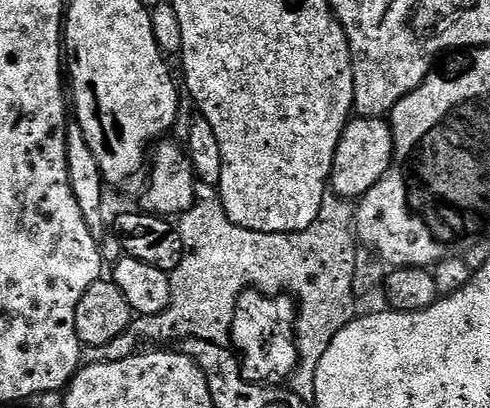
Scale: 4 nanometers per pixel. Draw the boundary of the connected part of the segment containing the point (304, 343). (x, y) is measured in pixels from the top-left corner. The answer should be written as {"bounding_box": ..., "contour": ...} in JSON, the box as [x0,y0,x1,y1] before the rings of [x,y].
{"bounding_box":[85,194,357,378],"contour":[[[328,194],[323,197],[323,205],[321,210],[317,214],[317,218],[308,228],[301,230],[300,232],[254,232],[248,228],[239,228],[232,220],[230,220],[225,214],[223,209],[223,203],[218,198],[211,198],[211,200],[203,200],[203,198],[196,199],[195,204],[188,212],[183,213],[178,217],[177,229],[180,232],[180,236],[183,239],[184,253],[181,258],[181,262],[176,266],[175,270],[170,273],[171,278],[171,301],[169,306],[161,314],[156,316],[139,316],[132,319],[131,327],[126,332],[122,332],[117,338],[113,338],[113,342],[108,344],[102,344],[96,348],[88,347],[85,352],[86,359],[91,362],[102,362],[108,360],[109,362],[117,362],[123,360],[127,356],[134,356],[140,351],[141,345],[139,343],[142,340],[156,340],[156,345],[167,346],[170,340],[176,340],[176,342],[182,342],[185,340],[199,340],[205,342],[213,342],[214,345],[221,345],[226,347],[231,338],[231,323],[233,322],[233,314],[235,313],[235,307],[239,301],[239,295],[248,290],[254,290],[256,292],[262,292],[269,296],[277,296],[280,294],[286,294],[292,297],[297,305],[297,319],[295,322],[295,346],[299,350],[299,363],[297,365],[298,375],[307,376],[307,378],[314,377],[317,366],[321,362],[321,354],[325,354],[325,350],[329,350],[329,342],[333,342],[333,338],[337,338],[337,334],[341,334],[341,330],[344,328],[350,320],[354,320],[357,315],[357,309],[355,309],[355,303],[357,303],[357,297],[353,290],[354,280],[354,258],[357,251],[357,237],[355,234],[355,210],[356,205],[350,200],[343,199],[342,196],[336,196],[334,194]]]}

